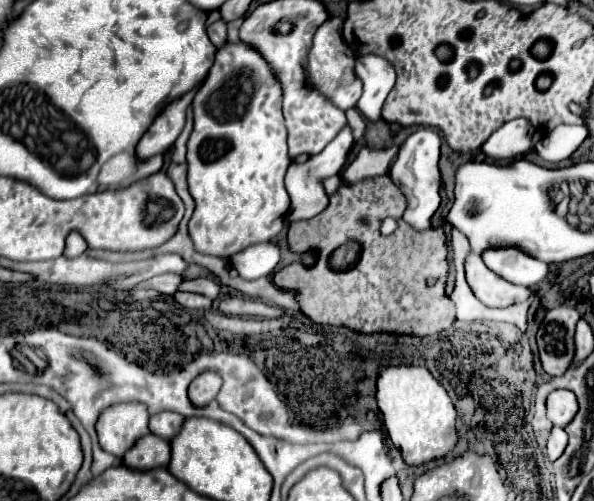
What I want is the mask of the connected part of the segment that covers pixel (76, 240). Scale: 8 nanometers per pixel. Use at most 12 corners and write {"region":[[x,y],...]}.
{"region":[[70,232],[66,238],[64,256],[80,256],[88,248],[80,232]]}

